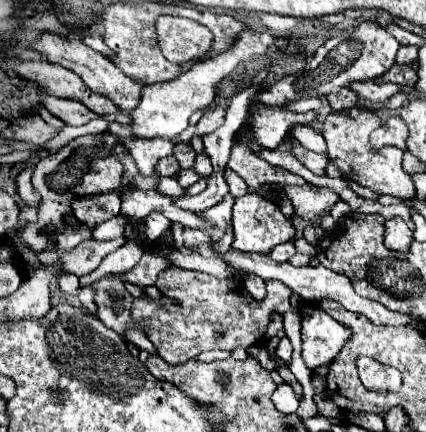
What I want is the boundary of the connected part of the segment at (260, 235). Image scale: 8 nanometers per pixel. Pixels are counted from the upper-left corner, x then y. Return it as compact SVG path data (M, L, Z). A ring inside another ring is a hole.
M249 193L235 199L233 231L235 231L235 241L231 247L239 251L249 251L249 253L269 253L275 245L293 241L295 237L295 227L287 217L283 217L279 205L275 201L265 199L259 193Z

